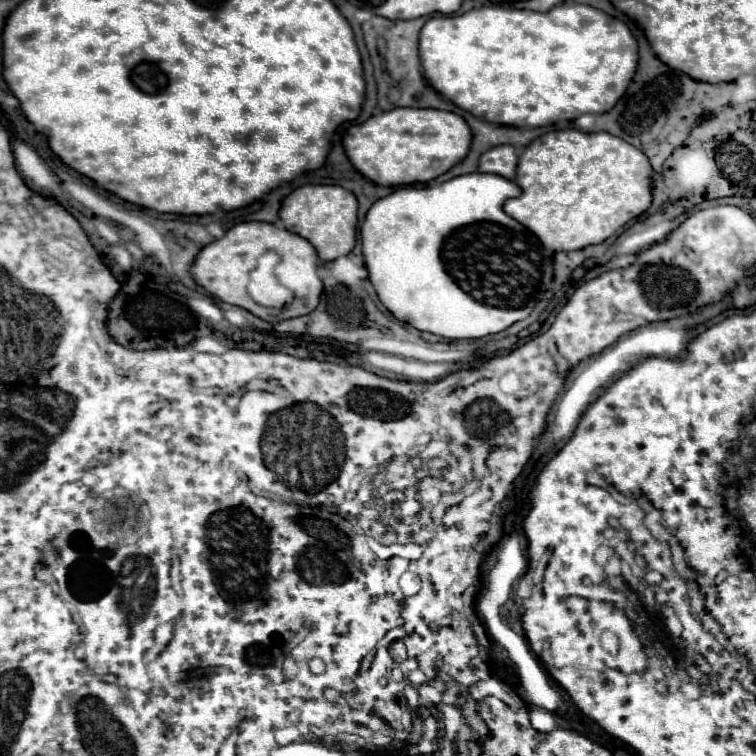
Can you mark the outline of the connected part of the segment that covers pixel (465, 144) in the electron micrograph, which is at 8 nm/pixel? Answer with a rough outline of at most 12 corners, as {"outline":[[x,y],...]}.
{"outline":[[392,109],[350,125],[372,183],[428,183],[460,163],[470,127],[450,111]]}

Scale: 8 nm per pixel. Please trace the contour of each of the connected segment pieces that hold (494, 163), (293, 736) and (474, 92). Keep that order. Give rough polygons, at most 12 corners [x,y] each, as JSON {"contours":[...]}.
{"contours":[[[498,145],[480,155],[478,171],[514,179],[518,155]],[[296,727],[276,731],[278,745],[310,739]],[[580,3],[420,31],[428,83],[488,123],[606,113],[628,25]]]}

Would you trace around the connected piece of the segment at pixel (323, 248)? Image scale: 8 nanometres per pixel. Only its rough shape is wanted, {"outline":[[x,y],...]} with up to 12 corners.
{"outline":[[304,185],[280,205],[284,227],[320,261],[356,243],[356,197]]}

